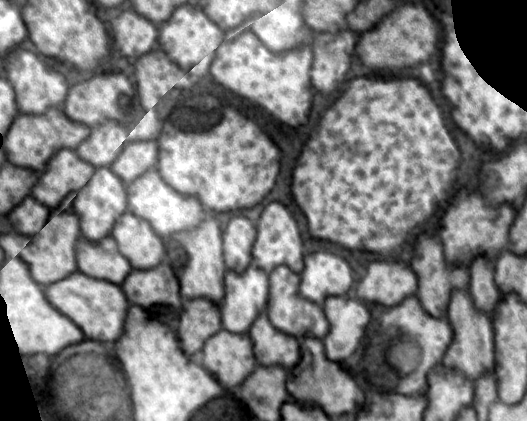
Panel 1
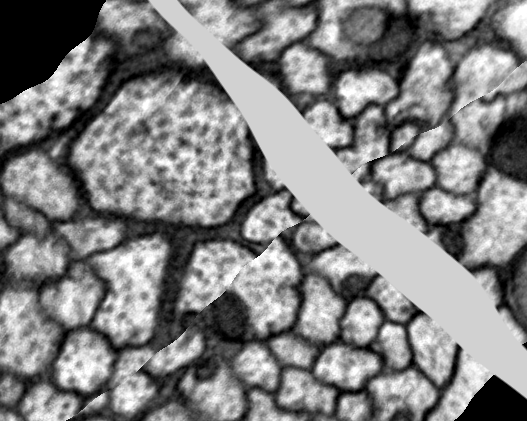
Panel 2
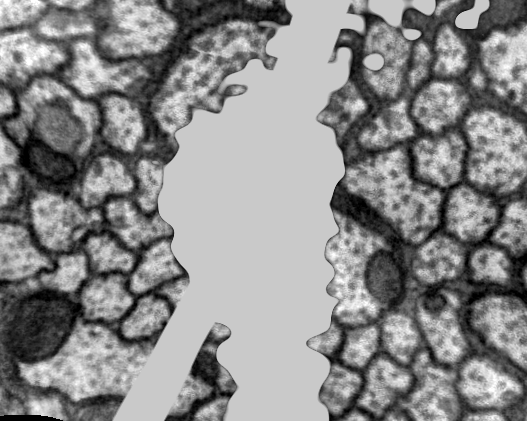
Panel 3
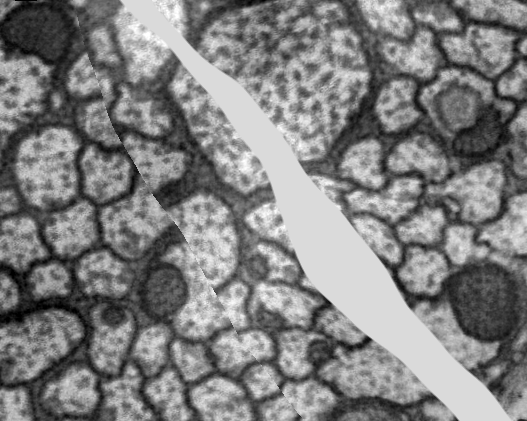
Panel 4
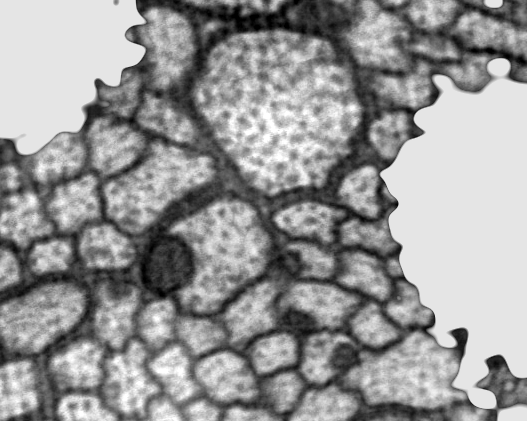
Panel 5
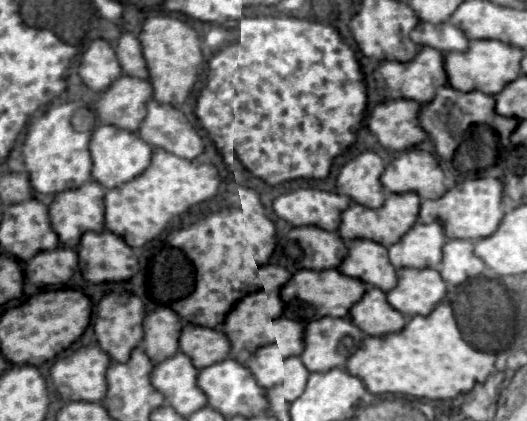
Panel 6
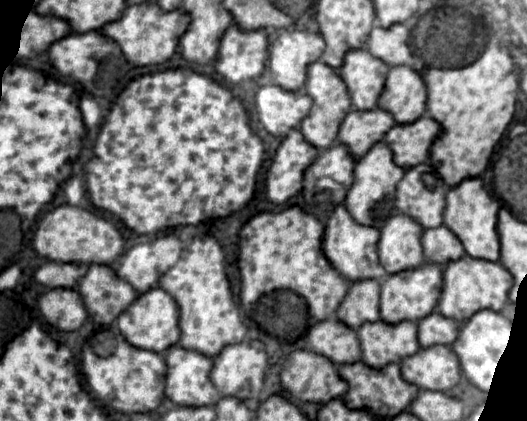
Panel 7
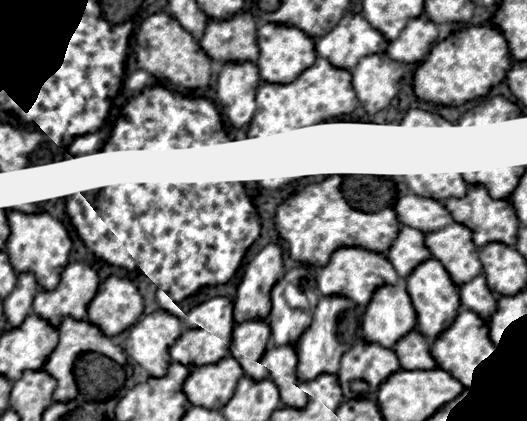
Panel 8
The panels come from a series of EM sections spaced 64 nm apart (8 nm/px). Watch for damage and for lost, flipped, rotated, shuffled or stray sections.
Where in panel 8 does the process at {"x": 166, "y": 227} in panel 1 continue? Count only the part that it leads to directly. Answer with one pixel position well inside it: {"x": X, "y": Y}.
{"x": 358, "y": 273}

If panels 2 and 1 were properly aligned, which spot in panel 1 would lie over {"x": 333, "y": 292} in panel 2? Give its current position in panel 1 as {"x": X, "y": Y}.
{"x": 179, "y": 232}

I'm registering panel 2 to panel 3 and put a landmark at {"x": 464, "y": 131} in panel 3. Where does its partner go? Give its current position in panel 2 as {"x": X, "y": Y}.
{"x": 38, "y": 287}

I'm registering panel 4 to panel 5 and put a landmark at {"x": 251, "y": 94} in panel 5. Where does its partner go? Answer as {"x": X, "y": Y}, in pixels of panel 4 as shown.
{"x": 256, "y": 67}

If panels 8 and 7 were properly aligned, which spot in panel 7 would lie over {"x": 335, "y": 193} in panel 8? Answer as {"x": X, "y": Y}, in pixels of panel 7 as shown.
{"x": 264, "y": 285}

